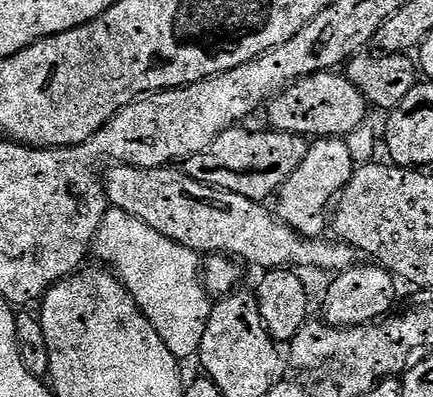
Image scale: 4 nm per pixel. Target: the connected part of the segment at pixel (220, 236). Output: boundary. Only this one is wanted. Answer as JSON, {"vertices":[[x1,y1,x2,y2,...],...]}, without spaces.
{"vertices":[[124,165,110,166,110,171,103,175,106,200,116,210,127,213,155,229,155,233,163,233,171,241,183,245,187,249,209,255,223,255,236,257,238,260,246,259,260,269,302,269,310,267,313,271,329,271,340,273,354,266,354,248,348,243,332,241,328,243,325,237,306,237,290,229,286,223,276,218,272,210,269,211,258,200,248,199,239,193,220,191,218,187,208,187,206,183,195,181,187,177,184,170,173,171,172,166,156,167,148,171,138,167]]}

